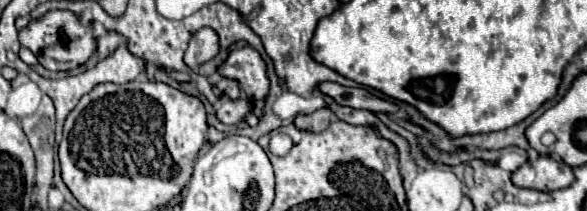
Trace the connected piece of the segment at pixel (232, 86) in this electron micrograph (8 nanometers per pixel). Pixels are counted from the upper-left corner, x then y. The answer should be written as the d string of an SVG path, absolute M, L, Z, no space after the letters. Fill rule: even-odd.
M221 78L221 84L219 84L219 90L229 96L229 98L239 98L241 96L241 86L237 80L233 78Z

